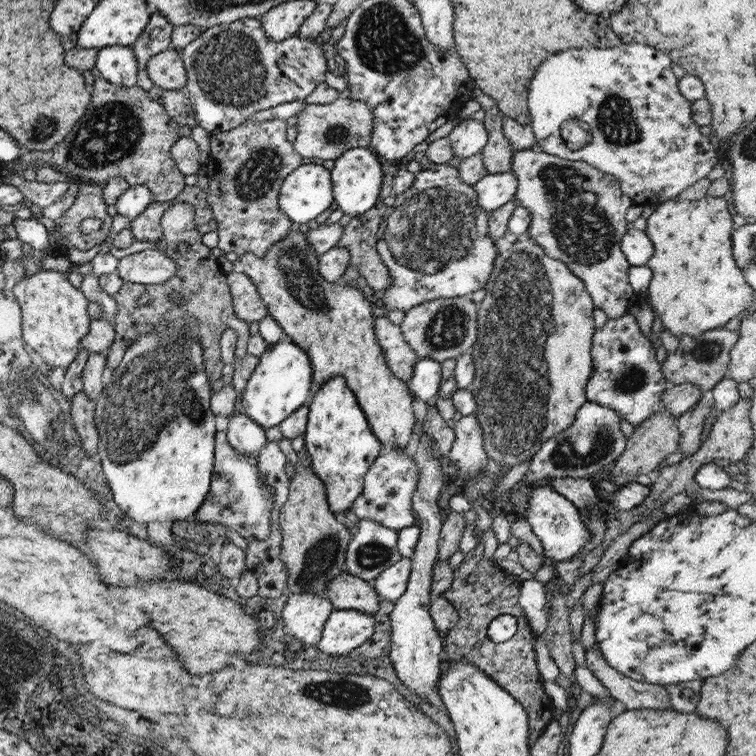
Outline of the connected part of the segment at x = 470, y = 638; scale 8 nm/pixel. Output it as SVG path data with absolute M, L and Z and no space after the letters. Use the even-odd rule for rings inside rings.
M482 543L467 554L452 573L449 588L441 596L447 599L458 612L458 620L449 631L441 634L441 669L451 662L463 661L477 667L484 675L495 681L507 691L525 709L528 718L528 746L543 732L552 719L554 710L551 699L545 694L542 676L535 663L532 646L532 628L526 616L518 606L519 589L522 581L501 570L493 561L483 558ZM467 575L475 575L475 582L466 582ZM501 614L510 614L516 618L516 633L509 640L493 642L487 638L487 625Z

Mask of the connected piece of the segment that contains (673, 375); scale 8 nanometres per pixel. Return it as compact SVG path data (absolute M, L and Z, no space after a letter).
M724 327L707 330L698 337L683 335L678 339L677 348L673 352L666 352L666 356L660 369L663 376L674 385L691 383L699 387L701 391L709 390L726 376L726 368L729 364L729 351L735 344L738 331L728 331Z

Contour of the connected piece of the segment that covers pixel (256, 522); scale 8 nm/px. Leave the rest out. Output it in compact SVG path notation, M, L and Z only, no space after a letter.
M217 431L214 441L213 476L209 492L194 514L195 520L201 523L222 524L225 530L229 527L247 541L267 538L271 529L269 516L273 508L273 493L259 481L257 457L237 452L227 442L225 431Z

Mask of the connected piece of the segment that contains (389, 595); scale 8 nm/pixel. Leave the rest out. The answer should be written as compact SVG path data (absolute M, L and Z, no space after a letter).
M400 558L389 568L382 570L372 581L373 588L380 600L395 602L405 590L410 573L410 560Z

